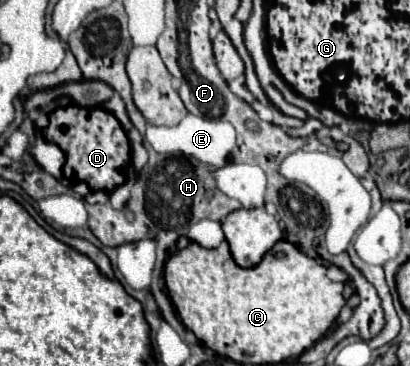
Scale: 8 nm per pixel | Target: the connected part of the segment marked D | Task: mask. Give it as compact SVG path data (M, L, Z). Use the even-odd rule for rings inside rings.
M66 106L48 116L48 128L44 128L44 140L60 146L66 156L64 178L72 184L86 182L90 190L110 192L126 182L124 168L130 164L130 144L120 122L102 108Z

